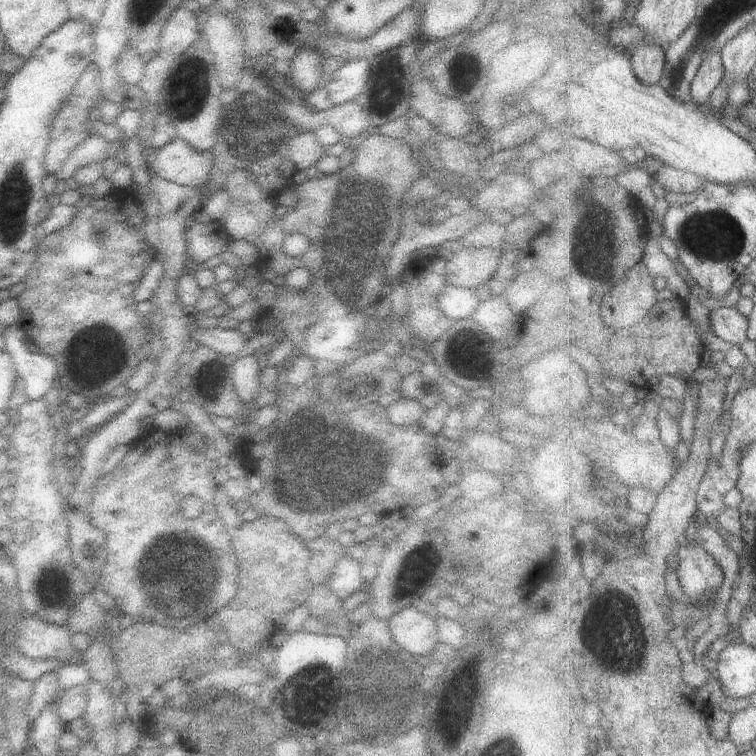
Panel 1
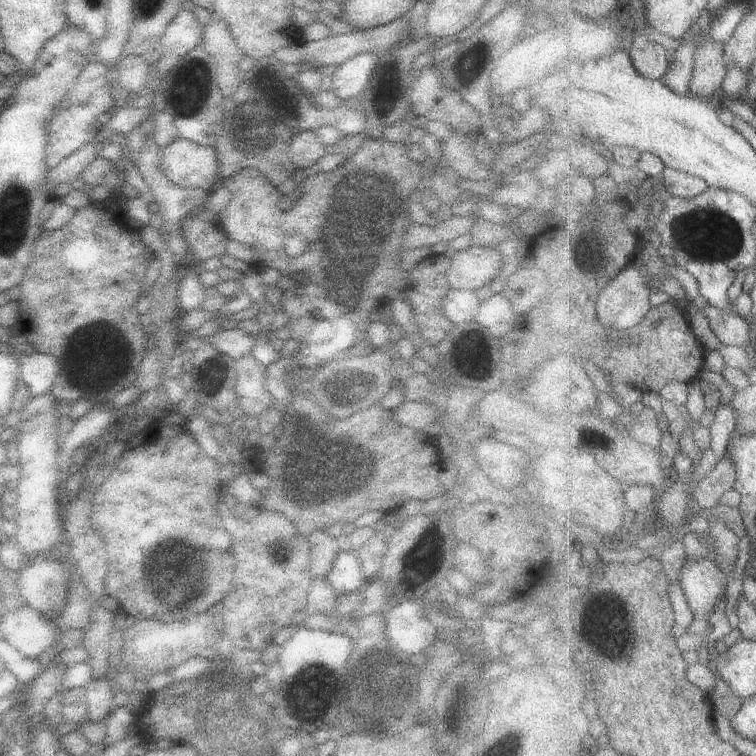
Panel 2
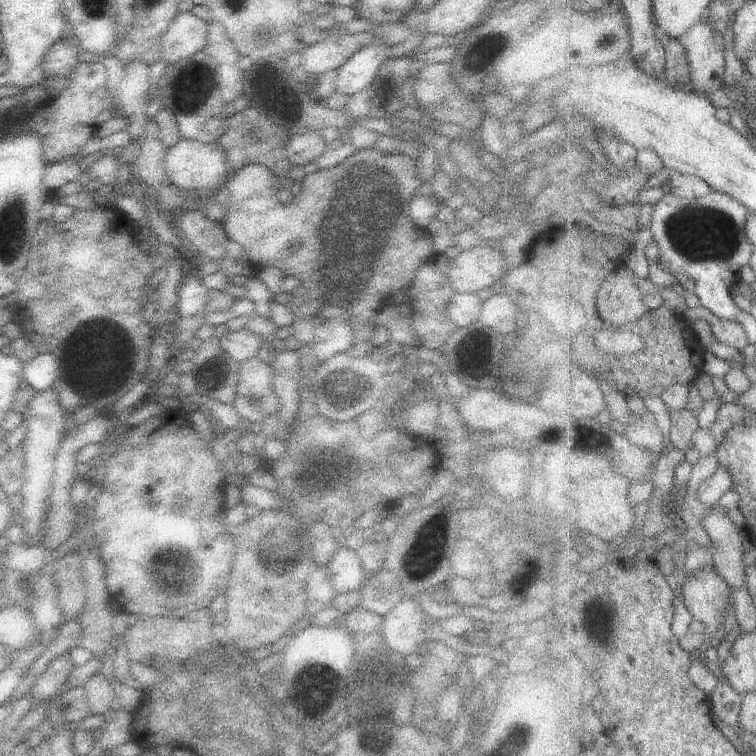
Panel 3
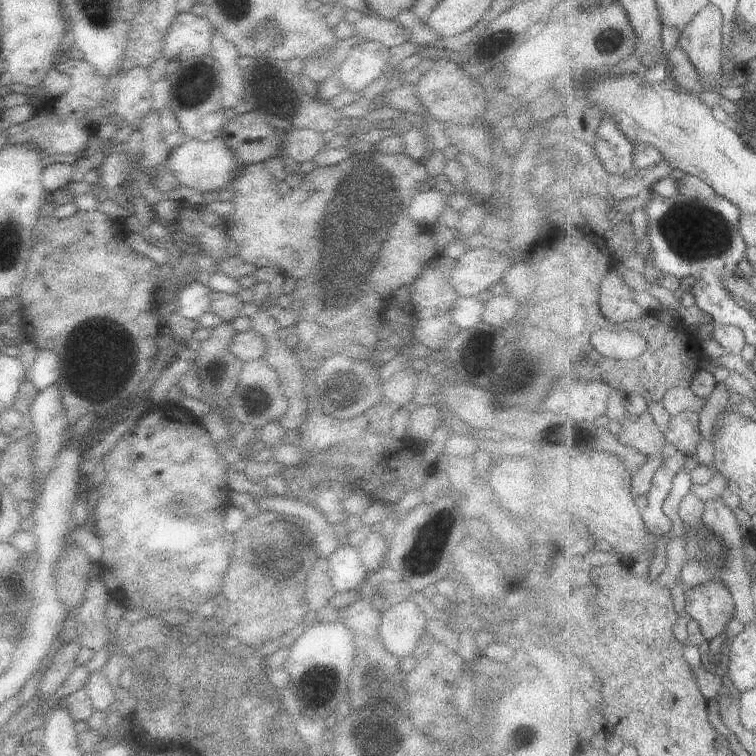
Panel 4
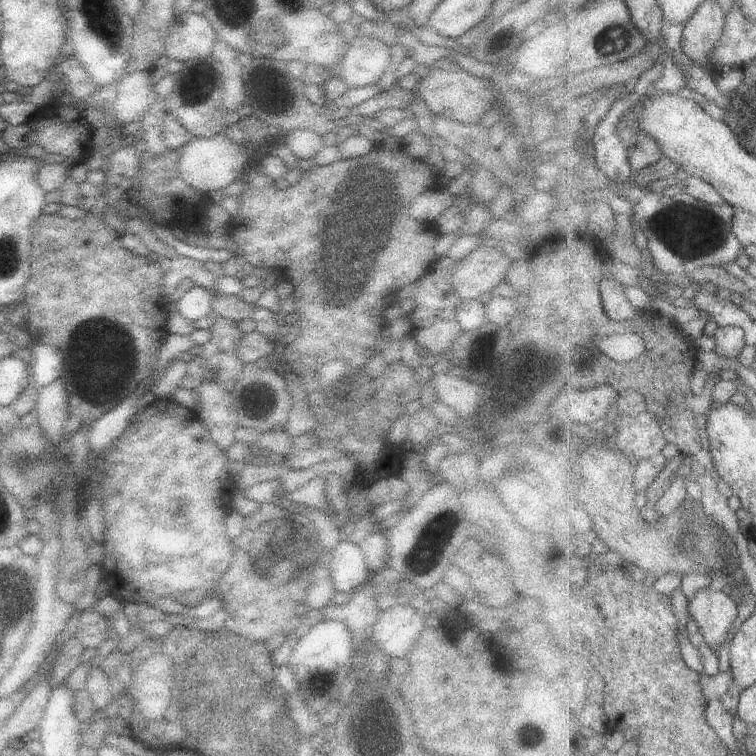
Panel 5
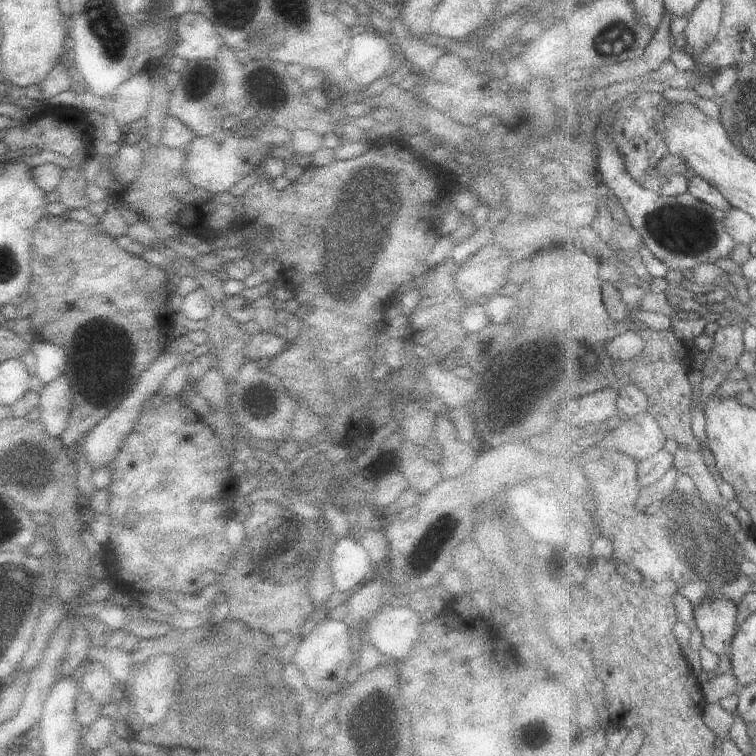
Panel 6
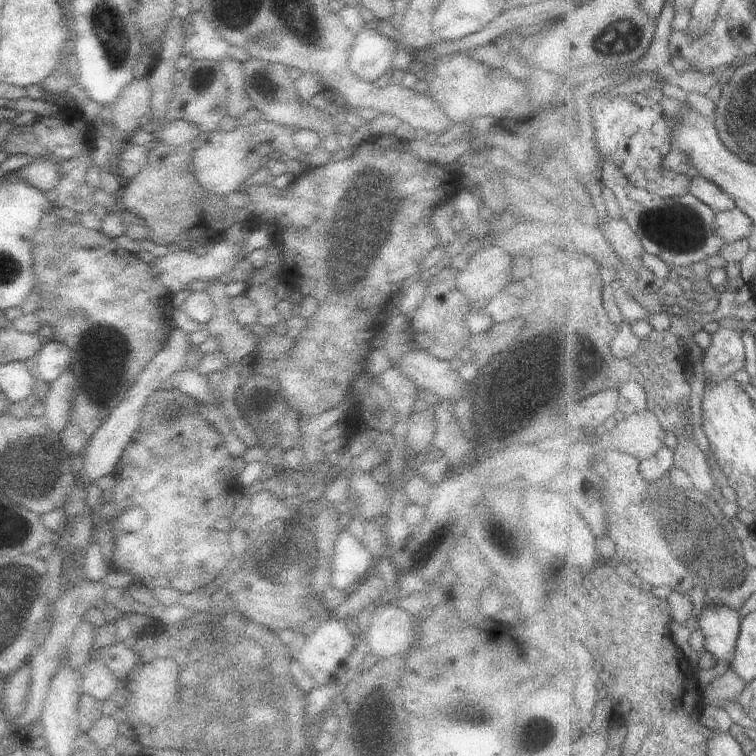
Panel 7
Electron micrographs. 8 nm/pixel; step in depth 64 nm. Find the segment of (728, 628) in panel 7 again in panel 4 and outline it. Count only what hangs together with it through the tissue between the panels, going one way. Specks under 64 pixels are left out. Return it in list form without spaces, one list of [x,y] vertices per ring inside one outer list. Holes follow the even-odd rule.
[[[716,571],[707,580],[685,589],[685,610],[699,624],[700,632],[712,642],[734,617],[735,601]]]

